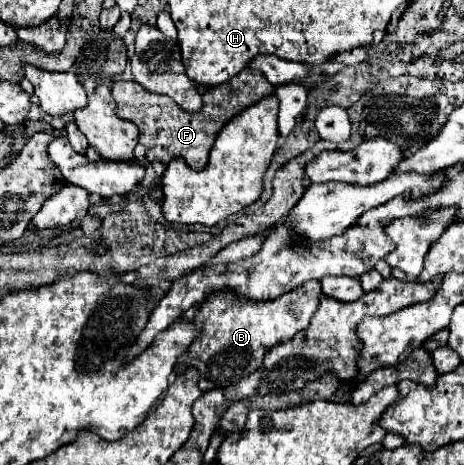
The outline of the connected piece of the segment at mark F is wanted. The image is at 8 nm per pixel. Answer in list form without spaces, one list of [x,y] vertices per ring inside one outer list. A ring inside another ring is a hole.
[[[242,70],[232,80],[212,86],[204,92],[204,106],[200,112],[186,112],[182,110],[172,98],[152,94],[144,90],[136,80],[118,80],[112,84],[112,96],[116,100],[116,114],[124,120],[132,120],[140,128],[140,144],[146,148],[146,160],[154,162],[160,160],[168,164],[172,158],[182,156],[194,170],[202,170],[208,164],[210,148],[222,126],[236,116],[240,110],[256,104],[258,100],[270,96],[274,86],[260,74]]]

